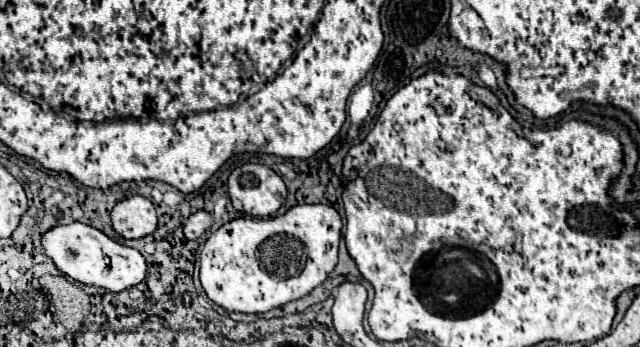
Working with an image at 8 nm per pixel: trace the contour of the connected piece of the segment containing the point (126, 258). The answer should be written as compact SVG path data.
M72 222L68 226L56 226L42 238L44 254L54 260L58 270L80 284L92 284L110 292L122 292L140 284L146 276L146 260L136 248L114 242L94 226Z

